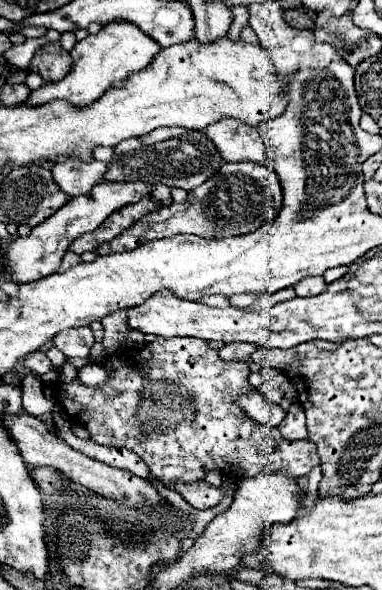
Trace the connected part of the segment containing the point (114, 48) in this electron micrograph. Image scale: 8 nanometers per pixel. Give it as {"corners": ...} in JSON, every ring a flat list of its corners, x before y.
{"corners":[[116,20,116,24,106,24,100,28,98,34,88,34,72,48,70,52,74,60,72,72,64,80,56,84,44,84,36,92,32,92,26,104,40,106,56,98,66,98,76,106,88,106,94,100,98,100,116,82,126,80,132,72,144,70,152,62,152,58,160,52,160,48,162,46,156,44,148,34,140,32,140,28,136,28,134,24,126,24,126,20]]}

